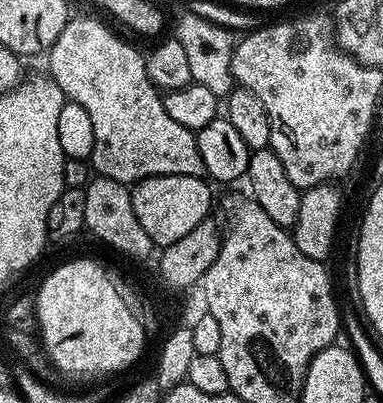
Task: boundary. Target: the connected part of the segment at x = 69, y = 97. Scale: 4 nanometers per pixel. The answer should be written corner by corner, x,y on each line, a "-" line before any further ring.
81,16
78,18
70,18
63,26
63,34
59,34
59,38
55,38
55,42
47,50
49,56
48,75
57,83
59,90
63,90
66,101
71,104
83,106
83,110
87,110
87,115
91,117
91,122
95,129
95,150
91,157
91,168
97,176
106,176
119,183
132,186
139,180
146,180
152,176
205,176
205,167
203,166
203,158
199,155
199,146
197,145
197,137
195,133
187,126
179,126
179,122
175,122
175,118
171,118
171,114
167,114
165,109
165,101
162,93
157,89
147,74
147,66
145,65
145,56
137,53
131,45
125,40
120,40
111,29
105,24
100,24
97,20
92,20
89,16

